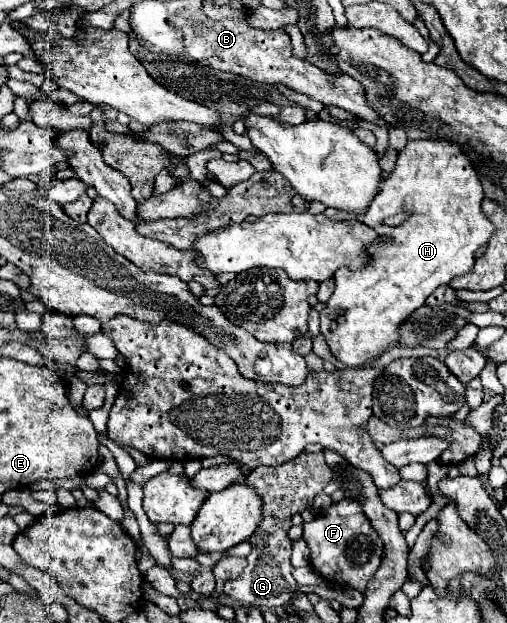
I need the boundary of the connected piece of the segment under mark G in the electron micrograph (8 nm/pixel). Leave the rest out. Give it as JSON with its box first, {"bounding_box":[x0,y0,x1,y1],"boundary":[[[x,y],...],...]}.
{"bounding_box":[222,453,332,607],"boundary":[[[300,453],[296,459],[286,461],[276,467],[256,467],[248,477],[246,483],[256,487],[264,499],[264,519],[258,529],[252,533],[252,553],[248,555],[248,567],[240,579],[224,583],[222,595],[228,595],[242,605],[248,607],[280,607],[286,605],[294,591],[296,581],[292,577],[292,563],[290,563],[290,539],[288,529],[292,527],[291,517],[308,509],[316,497],[332,479],[332,471],[324,461],[324,453]]]}

